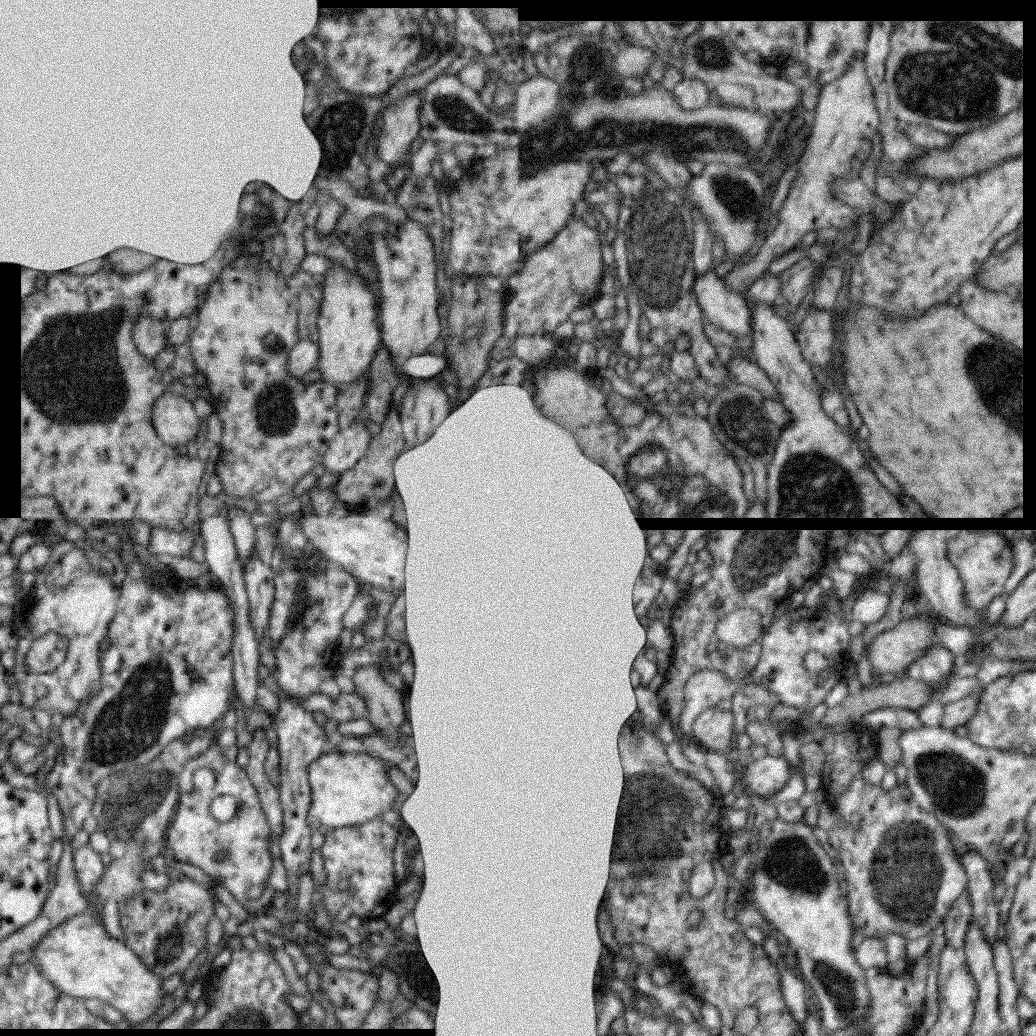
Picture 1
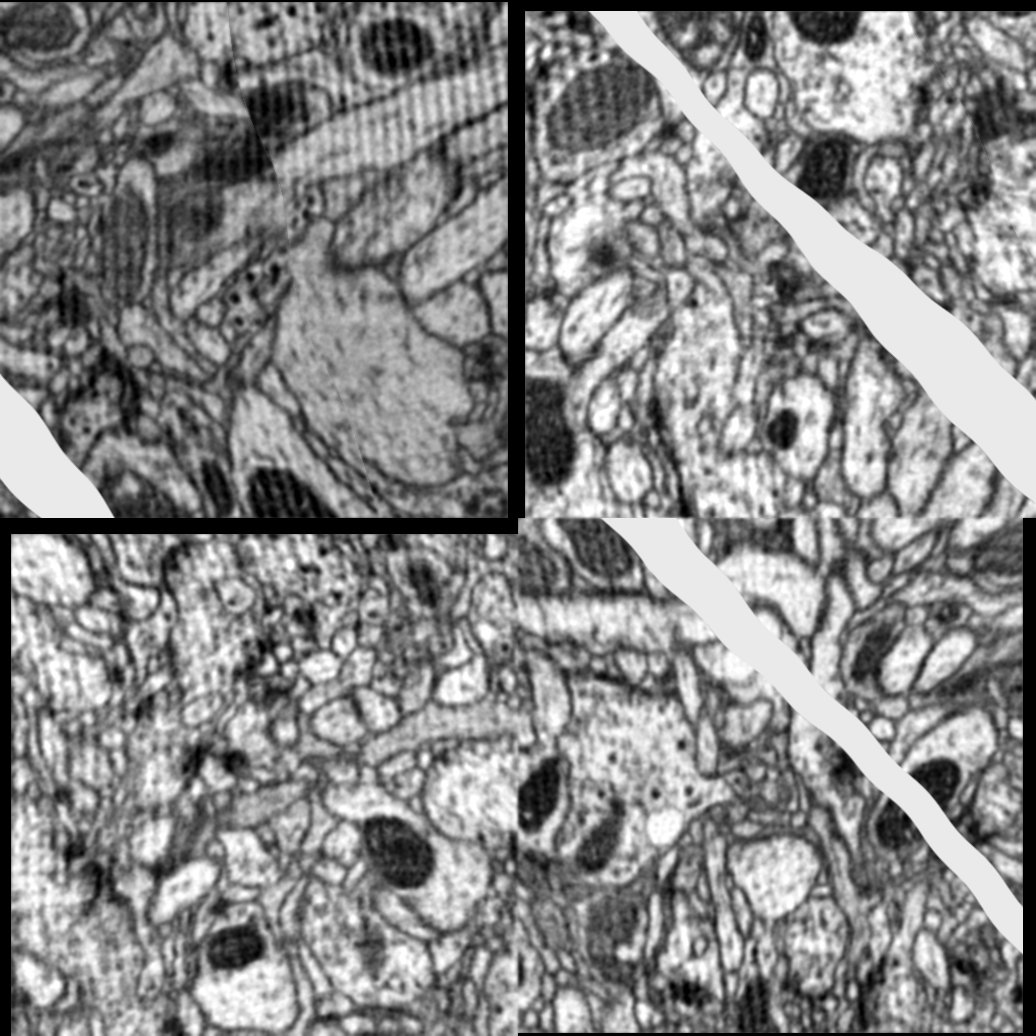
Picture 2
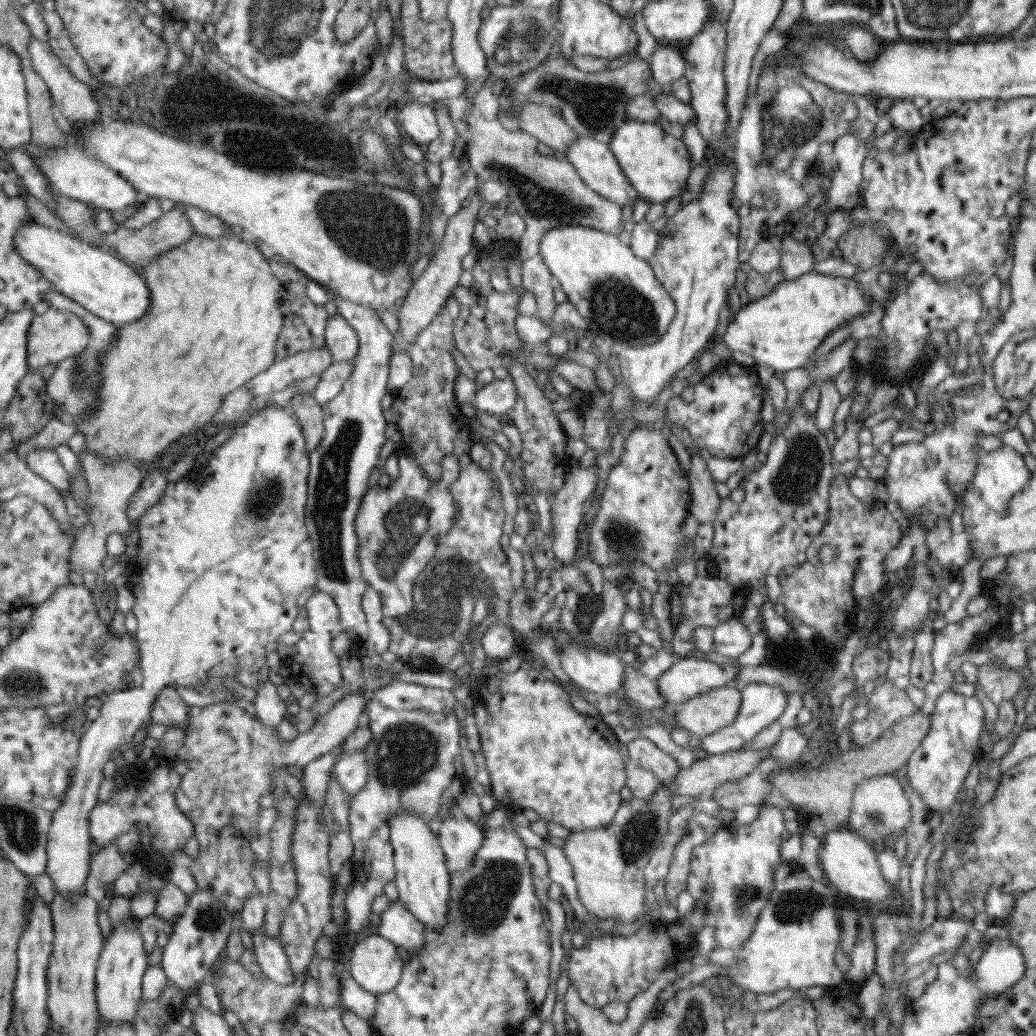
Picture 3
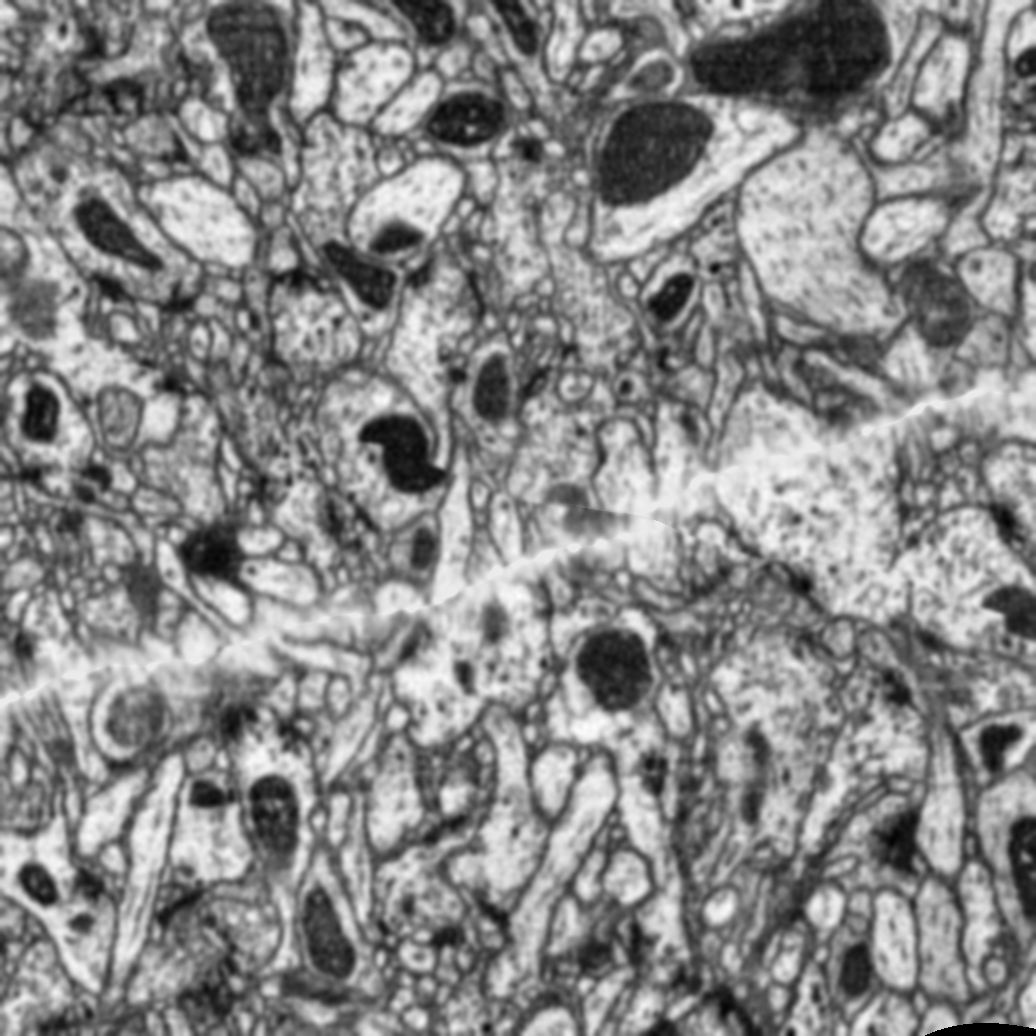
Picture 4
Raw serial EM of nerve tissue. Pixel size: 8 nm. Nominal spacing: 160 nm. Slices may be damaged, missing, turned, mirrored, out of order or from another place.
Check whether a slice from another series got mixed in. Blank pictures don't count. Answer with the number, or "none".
none

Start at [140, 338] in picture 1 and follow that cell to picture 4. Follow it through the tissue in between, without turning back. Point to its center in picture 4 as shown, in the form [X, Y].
[587, 885]

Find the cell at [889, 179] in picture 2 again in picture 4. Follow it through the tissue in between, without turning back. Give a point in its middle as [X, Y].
[839, 637]

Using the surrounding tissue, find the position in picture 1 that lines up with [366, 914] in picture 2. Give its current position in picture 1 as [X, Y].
[905, 847]

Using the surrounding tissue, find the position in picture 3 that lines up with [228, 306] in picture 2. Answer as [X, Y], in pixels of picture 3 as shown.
[315, 306]

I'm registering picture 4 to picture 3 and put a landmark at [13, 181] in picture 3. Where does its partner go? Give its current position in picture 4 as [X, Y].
[1018, 114]

